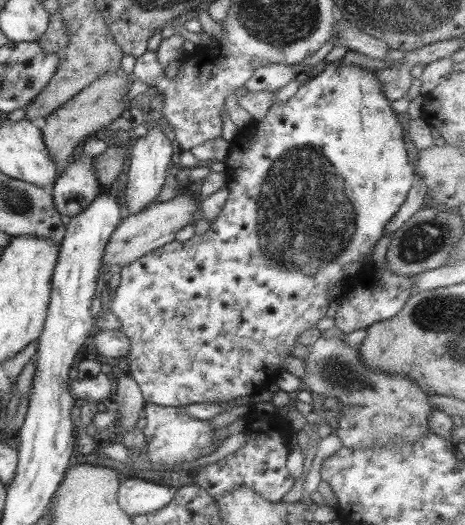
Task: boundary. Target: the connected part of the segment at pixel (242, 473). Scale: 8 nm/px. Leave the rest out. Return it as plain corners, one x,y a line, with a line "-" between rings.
251,409
240,417
238,423
245,442
216,463
198,467
197,473
193,474
195,485
201,487
214,501
223,493
245,487
270,503
279,503
295,481
285,467
287,455
290,453
289,438
295,431
287,424
287,420
278,419
276,413
256,409

